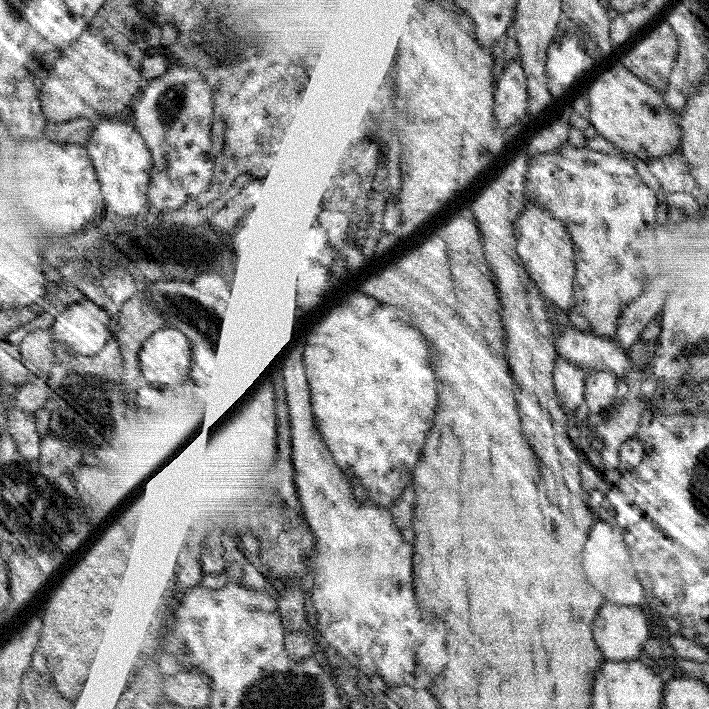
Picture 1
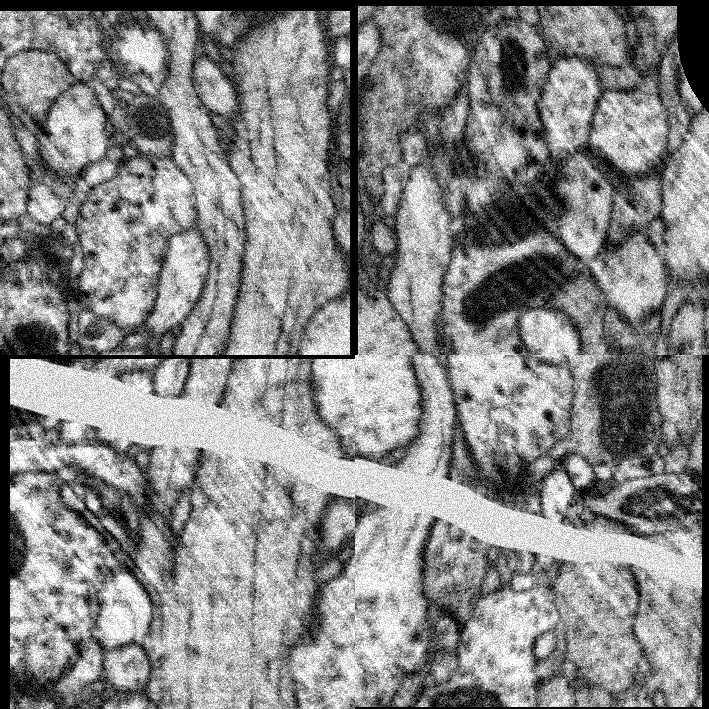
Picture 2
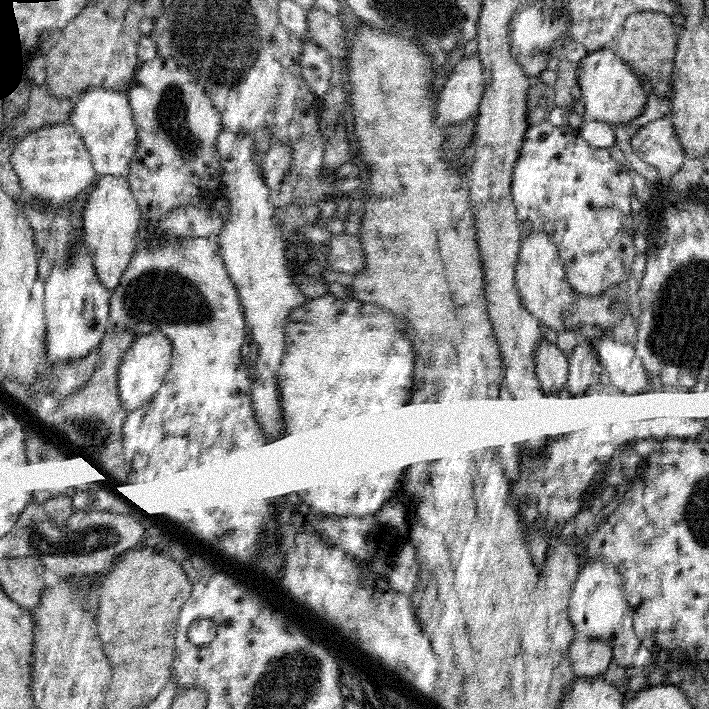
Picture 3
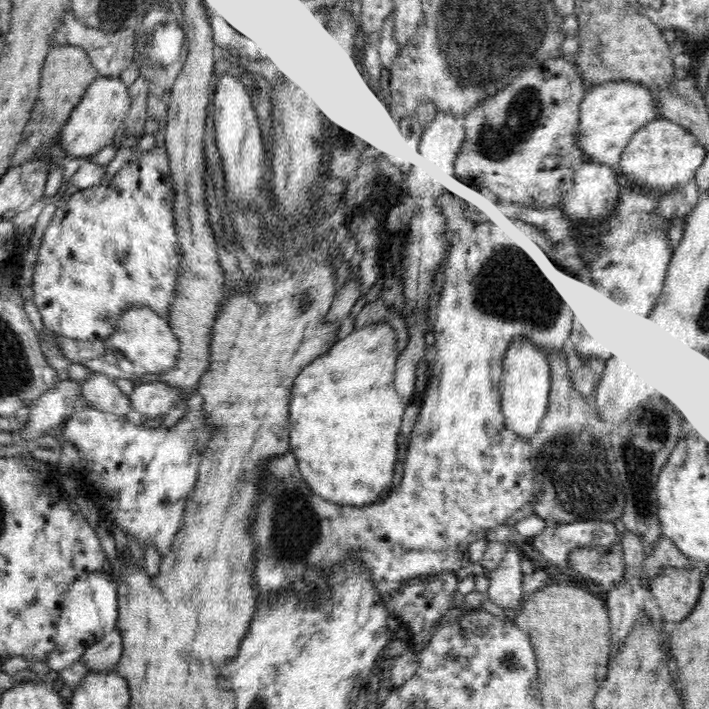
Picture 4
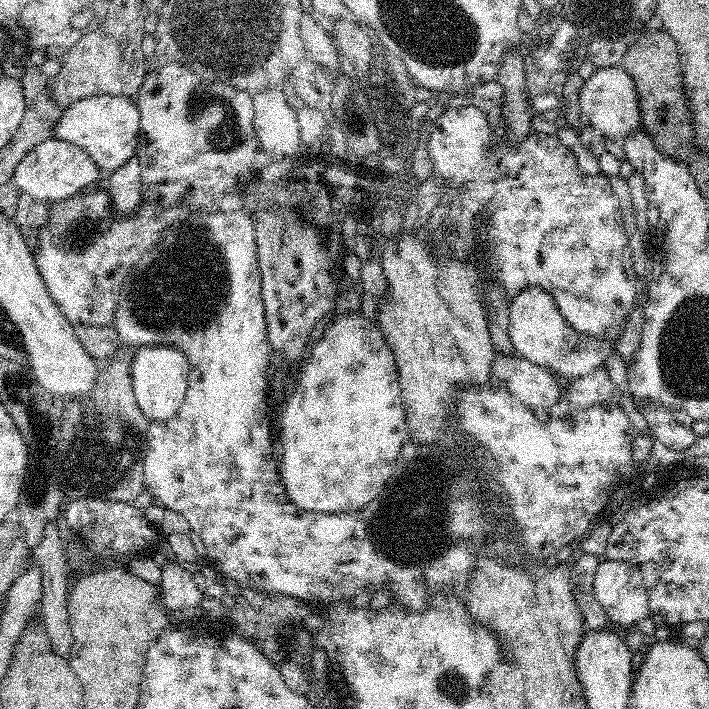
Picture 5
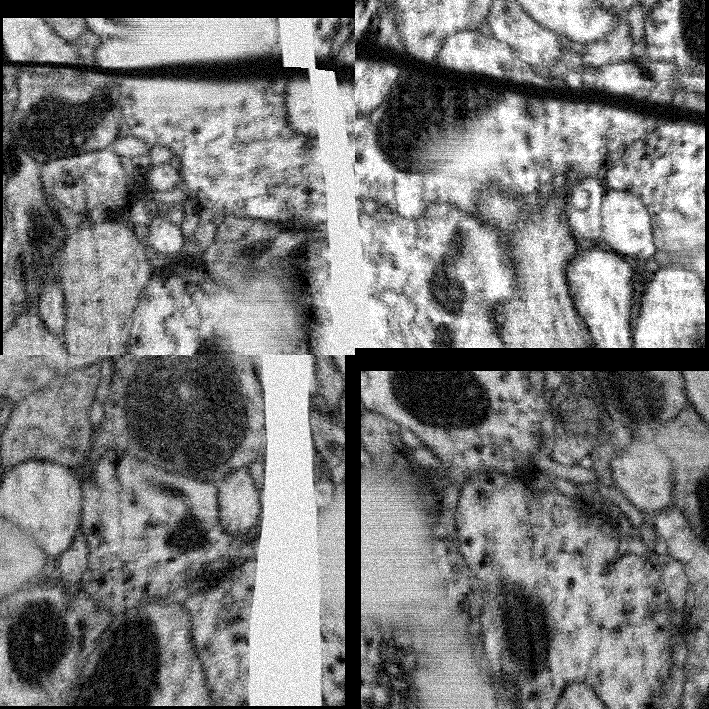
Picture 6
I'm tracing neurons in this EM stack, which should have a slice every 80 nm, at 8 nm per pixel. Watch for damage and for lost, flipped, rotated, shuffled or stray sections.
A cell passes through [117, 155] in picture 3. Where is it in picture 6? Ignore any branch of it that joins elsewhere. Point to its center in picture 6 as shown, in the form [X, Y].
[47, 500]

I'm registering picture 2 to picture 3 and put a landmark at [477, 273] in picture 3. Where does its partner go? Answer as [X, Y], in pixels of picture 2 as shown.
[246, 273]

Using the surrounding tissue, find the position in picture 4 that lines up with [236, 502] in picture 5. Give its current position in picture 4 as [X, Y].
[440, 502]

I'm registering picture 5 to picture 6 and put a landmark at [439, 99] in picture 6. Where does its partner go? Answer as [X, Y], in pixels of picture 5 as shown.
[438, 492]

